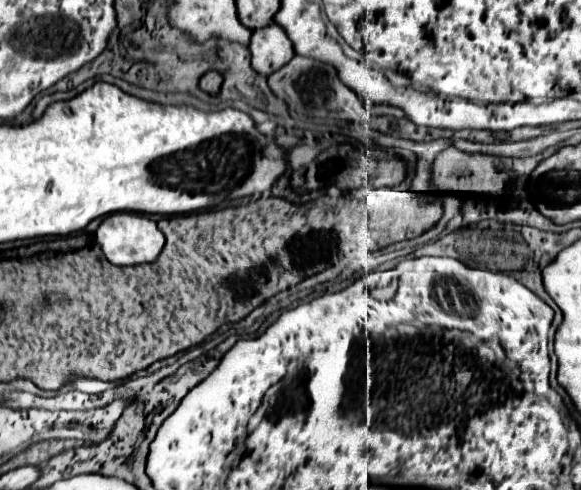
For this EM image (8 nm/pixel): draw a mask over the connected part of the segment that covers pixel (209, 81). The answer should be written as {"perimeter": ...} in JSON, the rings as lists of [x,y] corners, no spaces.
{"perimeter":[[[209,71],[209,73],[205,73],[205,75],[201,77],[199,87],[201,87],[205,93],[209,93],[209,95],[217,95],[219,89],[221,89],[221,83],[223,83],[223,77],[221,77],[219,73],[215,73],[215,71]]]}

